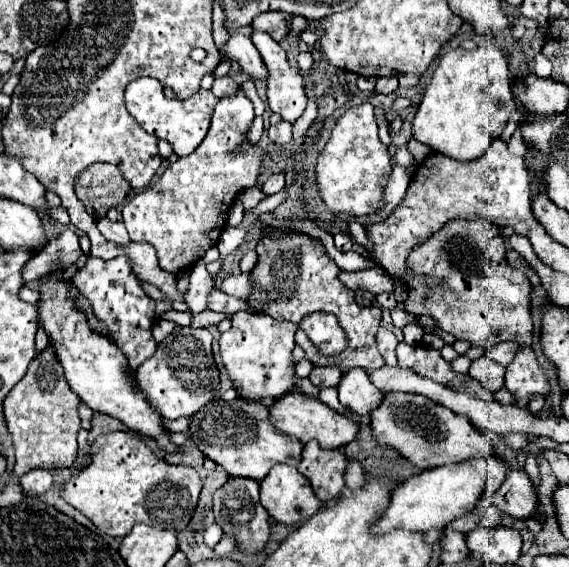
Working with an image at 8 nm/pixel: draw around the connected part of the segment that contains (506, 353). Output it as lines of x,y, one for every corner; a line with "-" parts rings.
499,342
499,344
491,346
491,348
487,350
487,354
489,354
495,362
499,362
501,366
507,366
507,364
511,362
513,354
515,354
515,344
513,344
513,342

